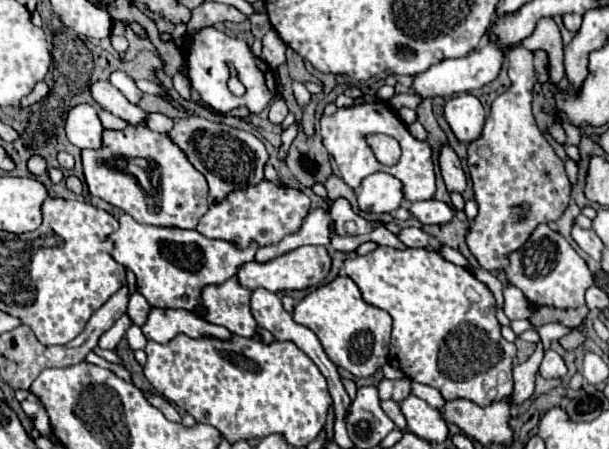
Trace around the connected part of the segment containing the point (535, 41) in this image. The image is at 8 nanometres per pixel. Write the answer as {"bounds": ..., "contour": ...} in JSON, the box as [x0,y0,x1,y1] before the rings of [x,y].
{"bounds":[519,17,563,85],"contour":[[[543,17],[539,25],[535,25],[535,33],[531,37],[525,37],[519,45],[531,51],[545,51],[549,57],[547,69],[549,69],[549,81],[553,85],[559,85],[563,79],[563,43],[561,43],[561,33],[551,17]]]}

